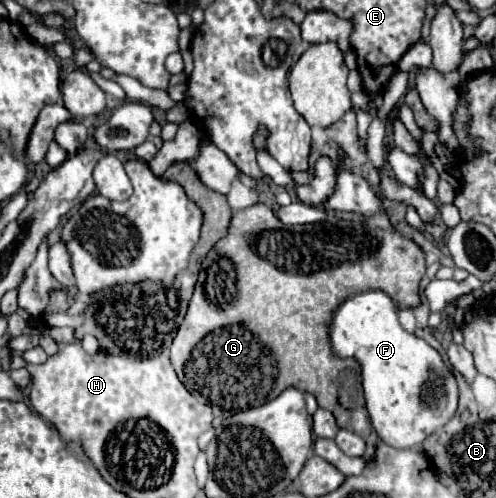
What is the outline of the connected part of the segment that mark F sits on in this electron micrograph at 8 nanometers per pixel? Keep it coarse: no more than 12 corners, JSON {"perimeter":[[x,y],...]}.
{"perimeter":[[384,291],[332,313],[378,437],[416,447],[458,407],[440,353]]}

